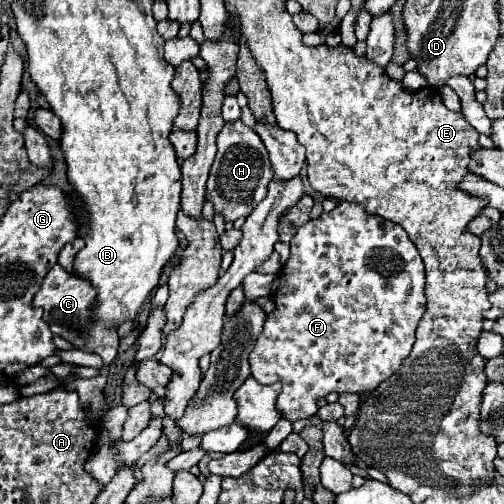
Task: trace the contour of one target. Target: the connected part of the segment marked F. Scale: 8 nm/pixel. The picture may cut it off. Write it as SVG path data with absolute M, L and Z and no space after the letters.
M339 201L331 213L323 213L319 219L313 219L307 225L299 227L289 245L291 245L291 255L279 273L279 287L273 295L275 311L267 315L263 331L249 355L249 363L251 363L251 373L259 383L263 385L269 385L275 381L283 383L283 391L277 397L277 409L283 413L285 419L297 421L297 419L313 417L319 409L317 401L333 391L335 393L349 391L357 395L373 393L385 379L389 379L395 371L399 371L401 363L405 361L405 357L409 355L415 343L415 329L421 321L421 315L425 313L425 265L417 247L413 245L409 235L405 235L403 227L397 227L395 223L389 223L379 215L369 215L363 207L357 207L357 203L345 203L345 201Z

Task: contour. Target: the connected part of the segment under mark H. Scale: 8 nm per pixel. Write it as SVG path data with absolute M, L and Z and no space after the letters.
M241 121L225 123L217 137L217 157L207 179L207 201L223 215L227 223L247 217L267 195L267 185L273 179L273 167L269 167L269 153L261 143L261 137Z

